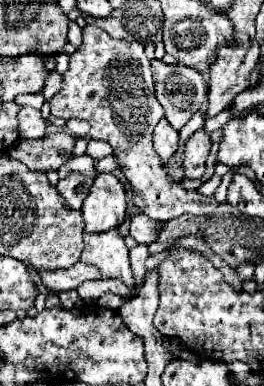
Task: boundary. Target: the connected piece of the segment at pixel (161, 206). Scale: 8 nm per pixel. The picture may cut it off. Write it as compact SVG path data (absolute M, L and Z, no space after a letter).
M86 25L84 41L70 55L70 69L62 77L64 87L50 101L52 115L64 121L74 117L84 119L92 125L90 139L108 141L112 145L118 167L134 191L134 207L152 219L170 221L184 213L208 215L218 205L214 195L206 197L194 189L188 191L180 181L174 181L152 147L152 133L156 123L164 117L164 109L154 97L150 61L146 59L142 43L116 41L100 27Z

